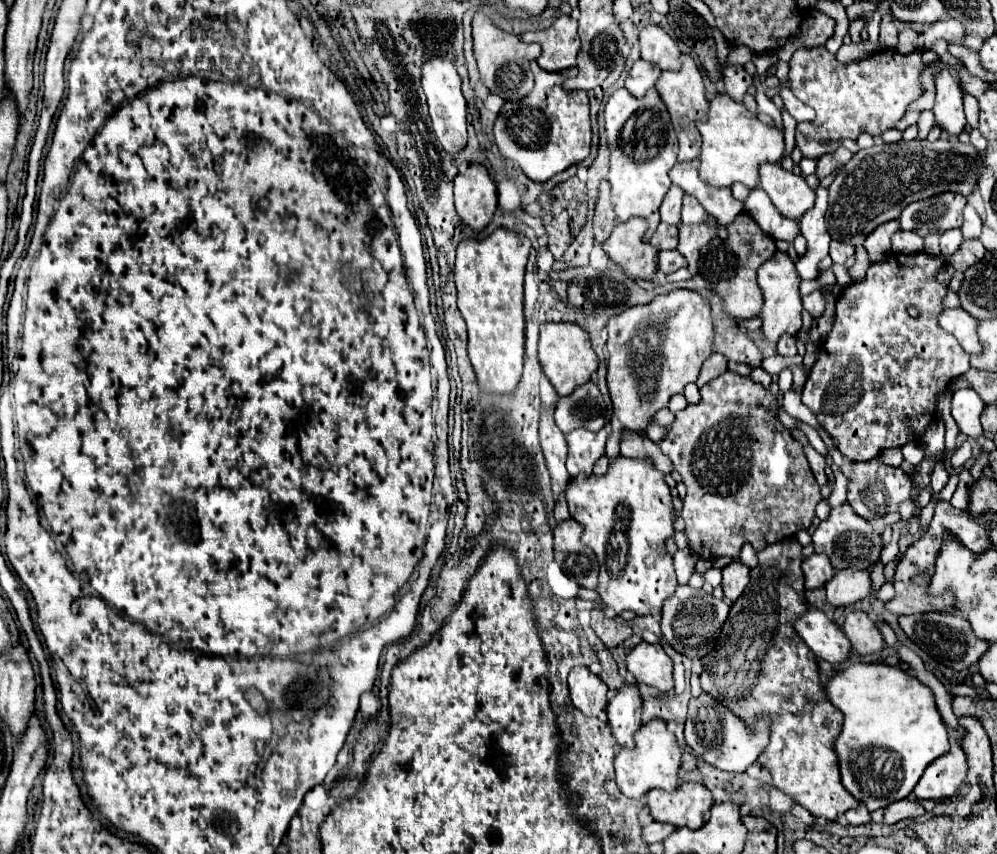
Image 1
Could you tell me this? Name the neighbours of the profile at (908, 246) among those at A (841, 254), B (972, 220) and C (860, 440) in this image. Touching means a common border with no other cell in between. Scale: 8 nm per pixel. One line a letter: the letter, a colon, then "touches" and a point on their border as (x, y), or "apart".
A: apart
B: apart
C: touches (907, 254)

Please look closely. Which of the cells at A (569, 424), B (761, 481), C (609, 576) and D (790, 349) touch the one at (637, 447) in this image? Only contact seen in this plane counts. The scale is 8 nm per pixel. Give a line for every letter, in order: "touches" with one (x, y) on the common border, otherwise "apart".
A: apart
B: touches (665, 455)
C: touches (645, 457)
D: apart

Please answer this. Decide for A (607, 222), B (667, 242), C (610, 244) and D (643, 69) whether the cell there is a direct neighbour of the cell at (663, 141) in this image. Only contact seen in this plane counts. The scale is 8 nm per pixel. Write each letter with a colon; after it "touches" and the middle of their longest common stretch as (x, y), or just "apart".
A: touches (611, 200)
B: touches (654, 232)
C: touches (641, 218)
D: touches (633, 95)

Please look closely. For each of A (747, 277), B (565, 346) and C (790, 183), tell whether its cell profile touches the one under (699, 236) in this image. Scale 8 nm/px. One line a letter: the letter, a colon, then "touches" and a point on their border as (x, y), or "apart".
A: touches (700, 252)
B: apart
C: apart

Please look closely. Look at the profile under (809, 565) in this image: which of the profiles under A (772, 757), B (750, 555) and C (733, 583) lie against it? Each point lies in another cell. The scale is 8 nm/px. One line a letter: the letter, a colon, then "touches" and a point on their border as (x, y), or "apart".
A: touches (803, 574)
B: apart
C: apart

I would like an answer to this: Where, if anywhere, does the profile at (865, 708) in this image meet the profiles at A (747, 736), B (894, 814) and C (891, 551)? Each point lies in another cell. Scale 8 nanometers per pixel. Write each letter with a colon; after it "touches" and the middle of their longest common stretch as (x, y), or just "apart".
A: apart
B: touches (896, 801)
C: apart

